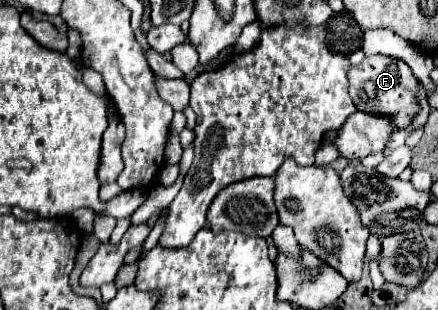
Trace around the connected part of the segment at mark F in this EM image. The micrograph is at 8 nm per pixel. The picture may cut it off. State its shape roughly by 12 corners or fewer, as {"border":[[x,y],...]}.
{"border":[[365,57],[349,67],[363,113],[405,129],[421,109],[419,79],[401,59]]}

